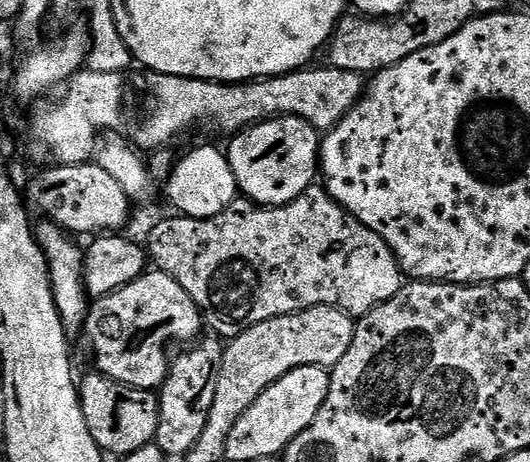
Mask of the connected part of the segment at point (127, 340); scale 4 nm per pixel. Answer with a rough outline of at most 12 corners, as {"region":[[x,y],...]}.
{"region":[[147,271],[91,304],[97,372],[161,390],[173,341],[204,329],[192,295]]}

